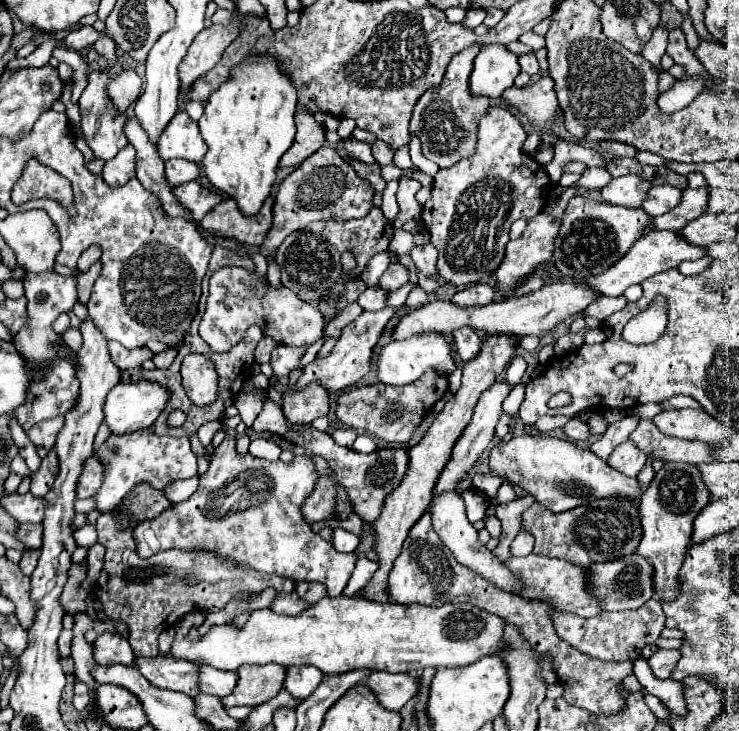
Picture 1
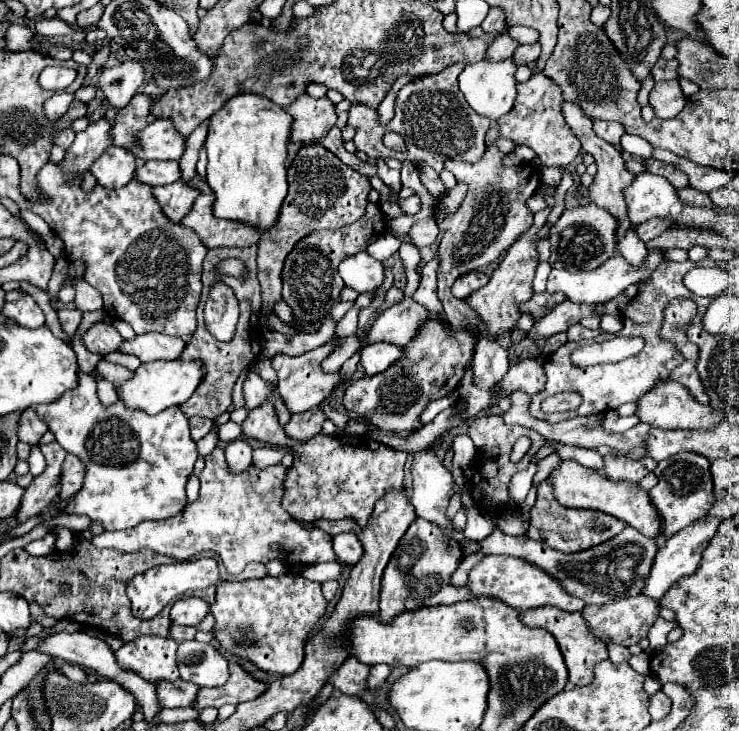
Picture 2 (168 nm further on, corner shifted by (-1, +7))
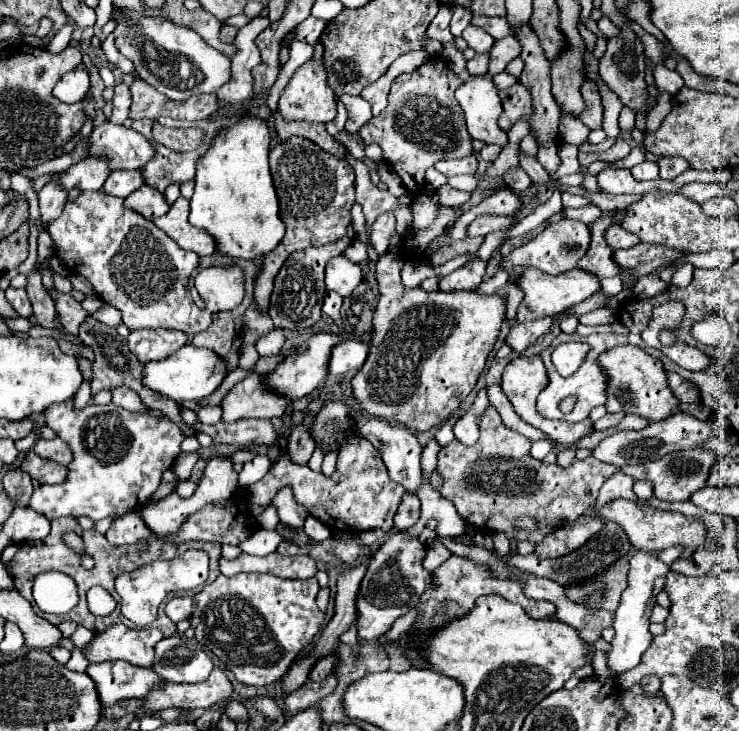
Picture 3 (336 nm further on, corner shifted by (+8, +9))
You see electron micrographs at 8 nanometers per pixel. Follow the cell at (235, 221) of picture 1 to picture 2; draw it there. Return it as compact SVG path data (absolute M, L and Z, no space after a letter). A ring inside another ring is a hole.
M199 182L199 196L193 202L193 208L187 216L181 218L181 224L191 228L201 244L211 250L211 248L241 248L241 246L253 246L259 242L259 234L255 234L255 230L251 230L251 226L243 226L241 222L227 222L227 220L217 220L211 214L211 202L213 202L213 194L207 188L205 182Z

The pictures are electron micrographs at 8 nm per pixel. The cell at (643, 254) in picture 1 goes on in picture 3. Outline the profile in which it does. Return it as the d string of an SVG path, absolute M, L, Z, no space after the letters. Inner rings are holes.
M526 268L522 272L520 286L524 290L524 300L518 306L518 316L516 316L518 322L544 318L544 316L558 316L558 314L566 312L568 308L584 302L586 298L590 298L590 296L594 296L594 294L598 294L602 290L600 278L592 276L590 272L586 272L582 268L574 268L574 270L558 274L558 276L538 272L538 268Z

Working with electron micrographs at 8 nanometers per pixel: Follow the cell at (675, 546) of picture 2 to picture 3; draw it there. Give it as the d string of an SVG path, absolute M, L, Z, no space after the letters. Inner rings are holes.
M636 552L630 558L628 586L622 592L620 606L616 610L616 618L614 618L614 624L612 624L614 630L616 630L616 636L612 640L612 650L608 652L608 664L618 674L634 668L640 662L640 656L644 654L644 650L652 642L652 634L648 630L648 626L650 626L650 612L652 612L652 608L656 604L656 596L664 590L666 574L670 572L670 566L664 564L658 558L658 554L660 552Z

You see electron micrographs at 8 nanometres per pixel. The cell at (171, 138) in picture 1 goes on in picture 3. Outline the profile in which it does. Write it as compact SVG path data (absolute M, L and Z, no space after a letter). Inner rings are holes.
M104 122L92 130L92 156L108 156L112 170L132 170L142 168L146 160L154 158L154 144L140 132L126 126L116 126Z

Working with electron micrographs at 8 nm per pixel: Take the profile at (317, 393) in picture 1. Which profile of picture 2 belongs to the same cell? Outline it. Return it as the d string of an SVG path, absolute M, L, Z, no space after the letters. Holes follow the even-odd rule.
M319 406L303 412L303 414L293 414L289 424L285 426L285 432L289 438L295 438L299 442L307 442L315 434L321 432L321 424L325 422L325 414Z

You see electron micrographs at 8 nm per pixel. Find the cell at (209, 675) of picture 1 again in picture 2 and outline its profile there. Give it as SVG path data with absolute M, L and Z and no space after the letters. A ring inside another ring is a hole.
M197 640L181 642L177 648L177 666L181 678L197 686L223 686L229 678L227 660L215 646Z

